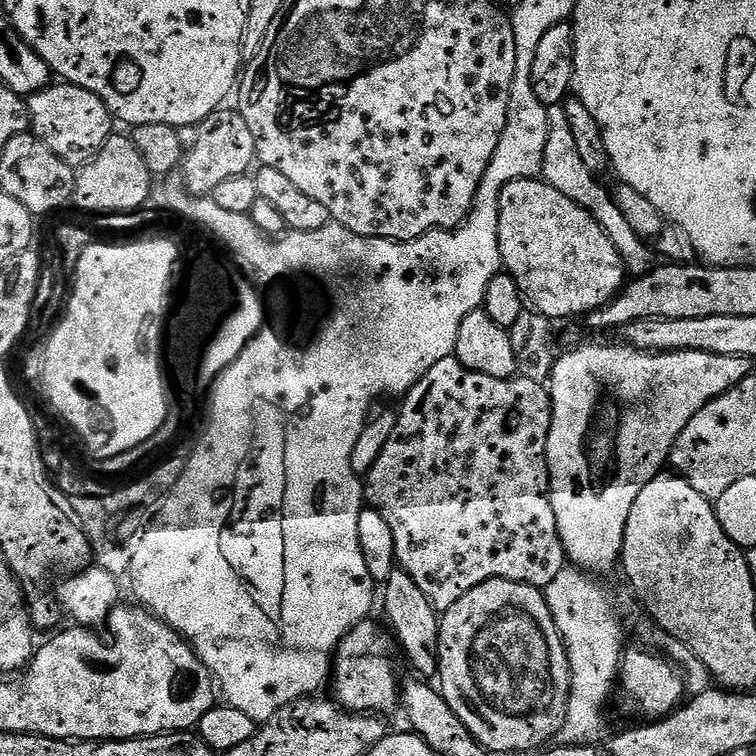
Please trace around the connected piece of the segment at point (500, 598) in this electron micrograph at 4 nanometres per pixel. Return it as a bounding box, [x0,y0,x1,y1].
[438,580,572,753]

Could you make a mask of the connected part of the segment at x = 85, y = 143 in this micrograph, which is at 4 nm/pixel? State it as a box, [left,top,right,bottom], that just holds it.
[26,82,114,170]

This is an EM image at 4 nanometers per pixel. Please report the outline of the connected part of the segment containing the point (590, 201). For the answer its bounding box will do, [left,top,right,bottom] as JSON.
[542,107,654,277]

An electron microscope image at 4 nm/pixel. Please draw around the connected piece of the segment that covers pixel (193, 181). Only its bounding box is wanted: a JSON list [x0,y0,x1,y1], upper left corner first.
[182,110,257,197]

